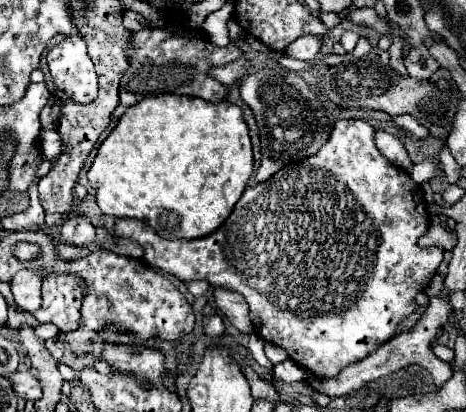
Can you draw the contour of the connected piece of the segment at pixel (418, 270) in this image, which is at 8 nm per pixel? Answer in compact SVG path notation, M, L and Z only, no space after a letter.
M358 119L336 121L330 139L326 141L326 145L316 155L300 161L298 165L288 165L286 169L278 171L274 177L270 177L270 181L266 181L262 185L254 185L254 187L246 189L244 197L236 203L236 209L222 223L222 227L214 231L214 235L208 235L208 237L202 237L202 239L190 239L190 241L188 239L168 241L168 239L162 239L154 229L150 229L146 223L138 221L138 219L118 219L116 225L114 225L114 231L122 239L132 239L132 241L140 243L142 249L144 249L144 259L148 261L148 265L152 265L160 271L166 271L166 273L178 277L180 281L202 279L202 281L208 281L212 287L228 287L228 289L234 289L238 293L242 293L246 297L248 305L250 305L252 325L264 341L284 347L292 361L306 367L316 377L334 377L342 371L342 367L364 359L374 349L378 349L378 345L382 345L382 341L388 341L396 333L396 327L404 321L404 317L408 317L416 309L414 295L426 289L432 275L436 273L438 265L442 263L442 249L440 247L418 247L416 245L418 239L430 227L430 213L428 213L428 205L424 201L422 187L412 181L408 171L396 169L376 149L376 145L372 141L372 131L374 131L374 127L370 127L368 123L362 123Z

